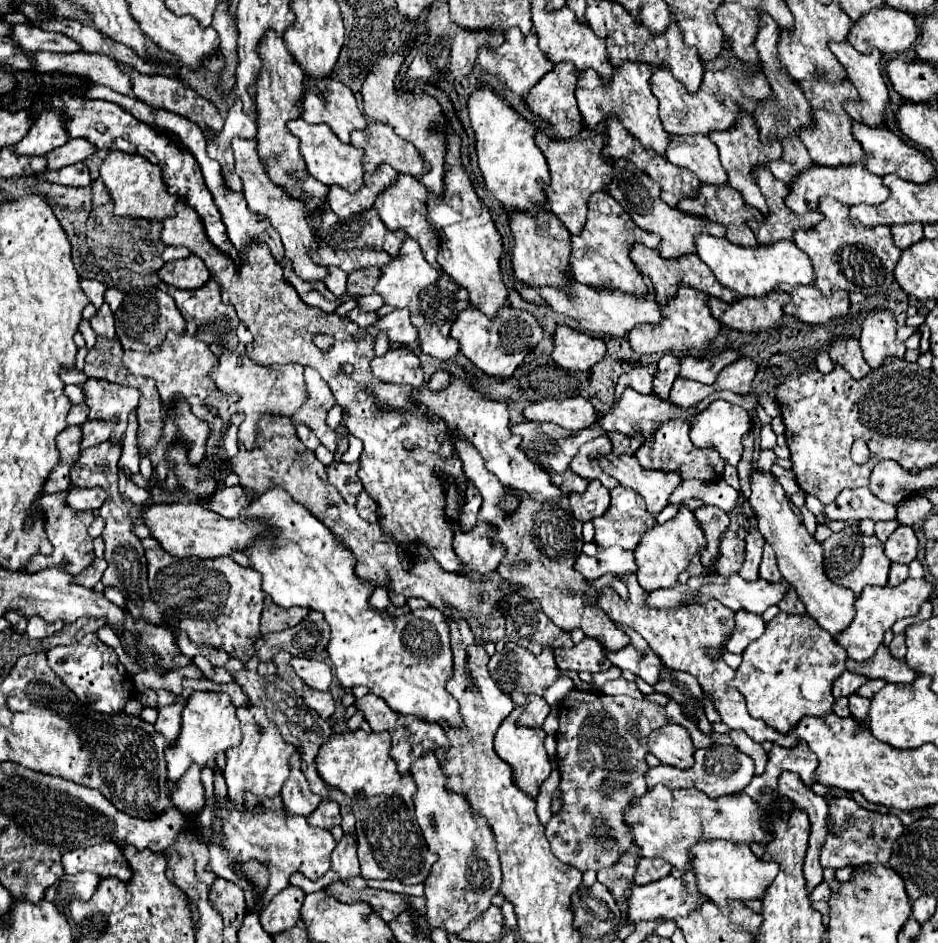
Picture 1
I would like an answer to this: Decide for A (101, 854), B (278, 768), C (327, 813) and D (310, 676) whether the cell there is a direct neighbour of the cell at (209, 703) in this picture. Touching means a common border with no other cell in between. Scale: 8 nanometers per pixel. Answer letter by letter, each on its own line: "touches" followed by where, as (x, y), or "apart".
A: apart
B: touches (240, 731)
C: apart
D: apart

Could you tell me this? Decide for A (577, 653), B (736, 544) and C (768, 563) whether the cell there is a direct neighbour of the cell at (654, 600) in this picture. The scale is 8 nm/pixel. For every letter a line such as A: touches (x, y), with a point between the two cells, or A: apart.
A: apart
B: touches (726, 576)
C: touches (769, 580)

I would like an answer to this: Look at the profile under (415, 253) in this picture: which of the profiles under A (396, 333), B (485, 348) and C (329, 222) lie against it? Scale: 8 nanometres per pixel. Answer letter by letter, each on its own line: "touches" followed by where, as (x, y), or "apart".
A: touches (410, 320)
B: touches (453, 324)
C: touches (400, 246)

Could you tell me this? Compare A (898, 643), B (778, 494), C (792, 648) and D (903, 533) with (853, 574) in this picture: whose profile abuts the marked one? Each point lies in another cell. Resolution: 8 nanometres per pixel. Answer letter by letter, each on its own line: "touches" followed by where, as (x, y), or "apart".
A: apart
B: touches (832, 580)
C: apart
D: touches (886, 555)

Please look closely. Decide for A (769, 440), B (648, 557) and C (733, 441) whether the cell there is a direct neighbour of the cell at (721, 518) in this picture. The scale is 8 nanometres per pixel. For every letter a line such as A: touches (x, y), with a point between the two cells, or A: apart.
A: apart
B: touches (702, 532)
C: apart

